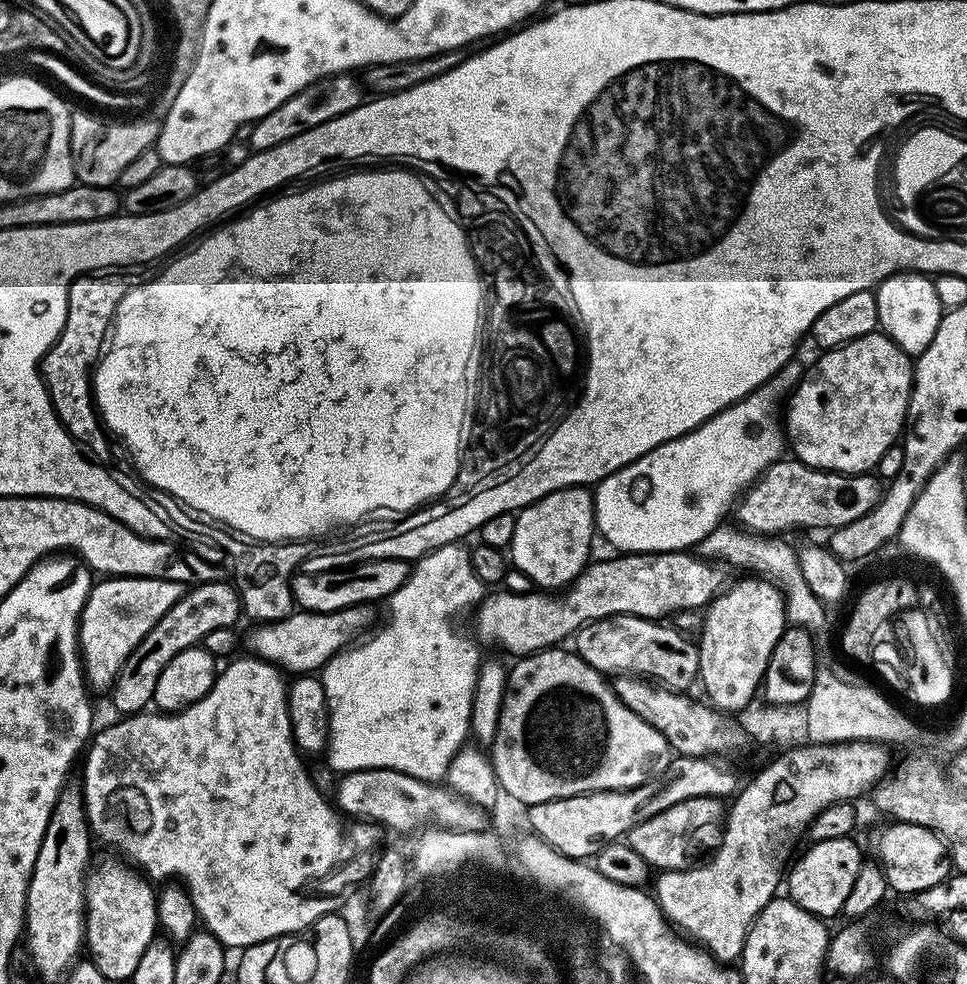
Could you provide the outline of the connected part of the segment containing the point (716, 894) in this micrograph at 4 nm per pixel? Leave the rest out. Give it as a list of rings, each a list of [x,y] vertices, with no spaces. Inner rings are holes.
[[[868,740],[844,744],[808,742],[803,747],[781,751],[777,760],[735,793],[715,851],[695,866],[676,872],[664,870],[657,875],[660,877],[654,895],[669,924],[691,937],[717,962],[739,961],[756,916],[779,893],[779,888],[781,891],[788,844],[794,843],[800,831],[805,831],[826,806],[843,800],[856,802],[863,792],[871,793],[889,775],[887,751],[883,743]]]

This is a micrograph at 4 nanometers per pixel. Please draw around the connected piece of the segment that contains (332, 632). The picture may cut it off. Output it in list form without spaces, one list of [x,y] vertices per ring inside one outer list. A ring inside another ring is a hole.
[[[355,604],[333,612],[296,610],[292,615],[273,624],[256,624],[252,637],[249,640],[247,637],[246,644],[253,648],[249,649],[259,659],[270,661],[285,673],[316,674],[330,662],[330,658],[334,658],[373,631],[377,623],[374,609],[372,604]]]

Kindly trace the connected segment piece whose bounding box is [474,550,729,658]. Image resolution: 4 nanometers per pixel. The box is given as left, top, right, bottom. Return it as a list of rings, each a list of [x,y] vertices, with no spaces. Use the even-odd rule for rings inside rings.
[[[688,550],[679,552],[633,552],[613,555],[613,560],[589,563],[578,574],[575,584],[569,584],[559,594],[548,590],[533,590],[526,594],[514,594],[507,590],[496,590],[479,601],[476,612],[474,636],[481,645],[493,644],[504,652],[513,652],[513,657],[523,658],[545,648],[563,645],[564,639],[575,637],[576,633],[592,620],[607,616],[637,616],[643,620],[663,621],[664,616],[675,617],[679,612],[696,612],[707,609],[708,605],[725,591],[729,583],[725,570],[719,563],[693,554]]]

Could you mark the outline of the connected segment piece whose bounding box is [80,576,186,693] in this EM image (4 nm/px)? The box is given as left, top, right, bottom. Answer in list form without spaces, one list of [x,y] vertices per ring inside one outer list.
[[[114,576],[93,583],[80,615],[80,658],[84,661],[85,677],[95,691],[97,688],[107,693],[111,689],[134,646],[158,626],[166,610],[181,600],[185,591],[181,581],[149,576]]]

